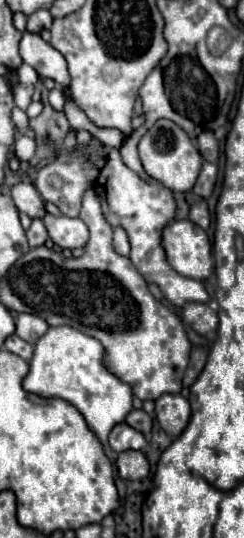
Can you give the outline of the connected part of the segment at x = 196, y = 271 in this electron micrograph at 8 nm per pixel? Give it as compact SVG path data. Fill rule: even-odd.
M173 220L163 230L163 248L169 264L183 276L207 280L213 274L211 242L203 228L189 220Z

